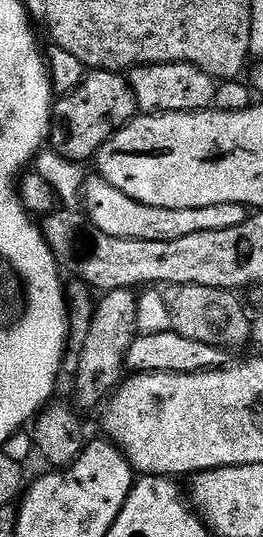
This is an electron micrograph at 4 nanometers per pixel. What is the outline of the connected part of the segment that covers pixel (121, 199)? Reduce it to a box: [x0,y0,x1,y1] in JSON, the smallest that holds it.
[83,174,245,242]

